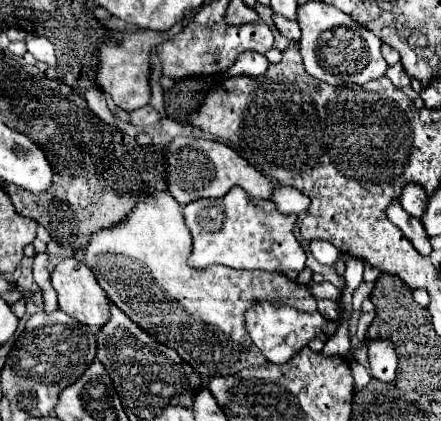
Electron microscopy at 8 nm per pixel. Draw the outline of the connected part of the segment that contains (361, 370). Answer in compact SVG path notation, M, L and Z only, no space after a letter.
M357 360L350 363L350 368L354 379L355 392L357 393L369 383L372 377L365 366Z

